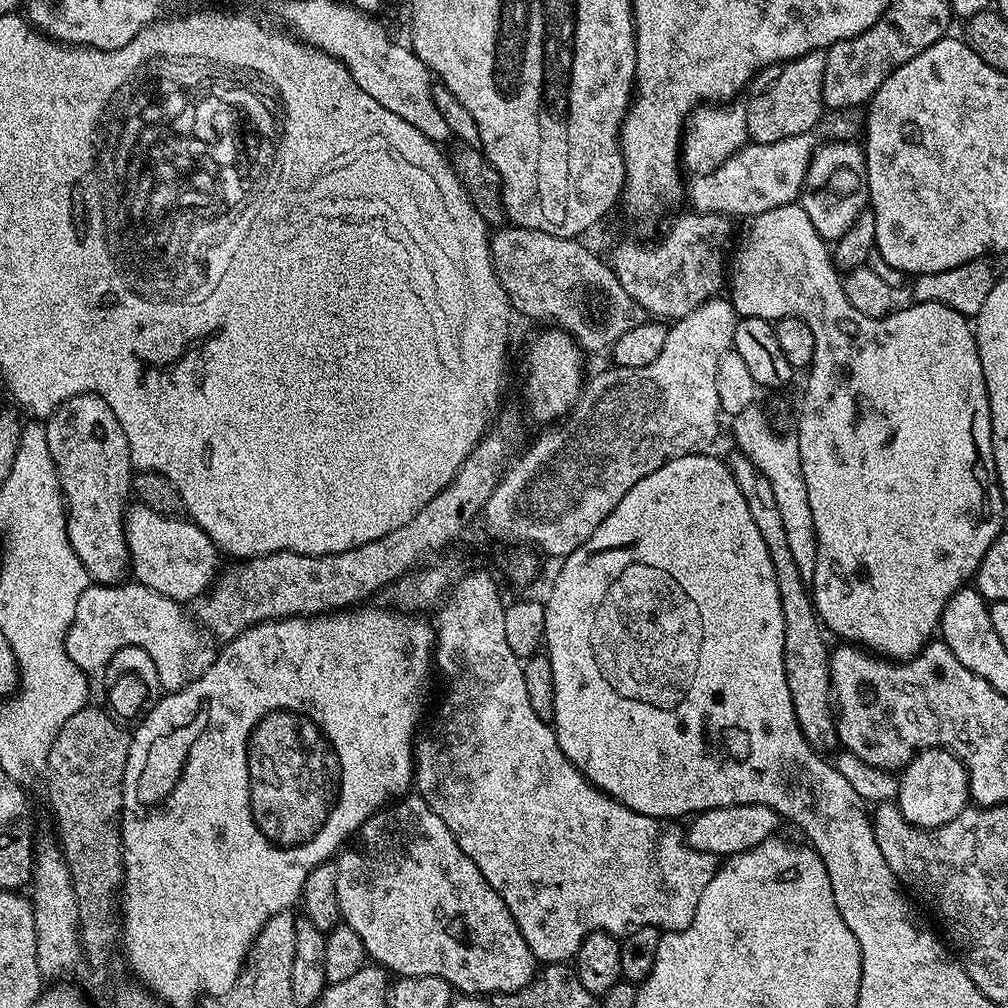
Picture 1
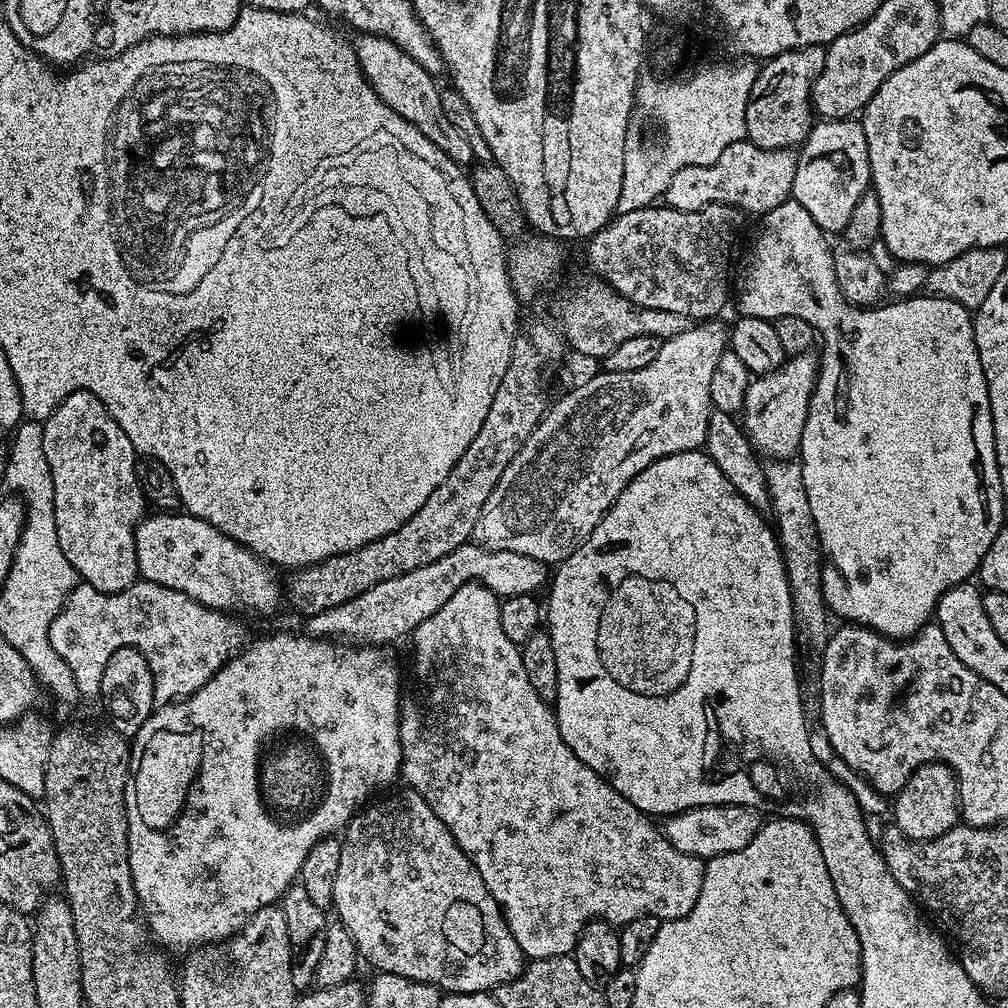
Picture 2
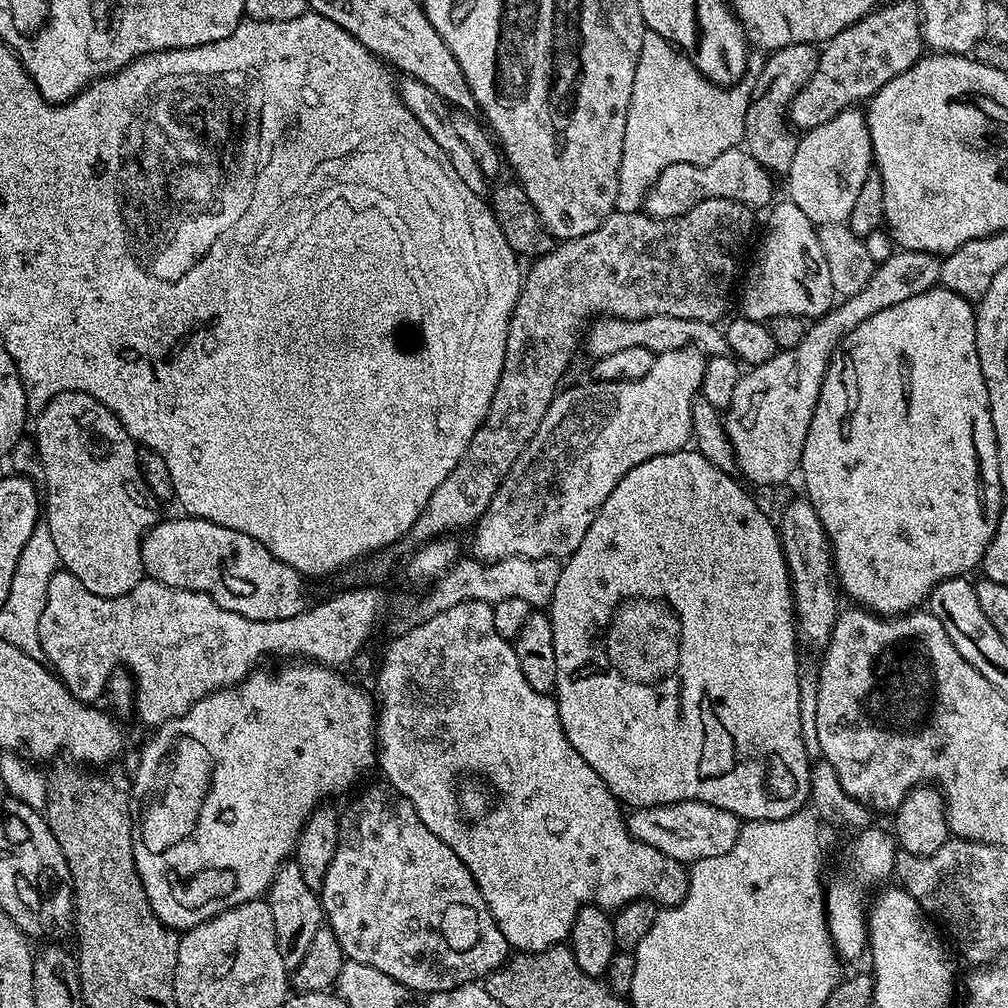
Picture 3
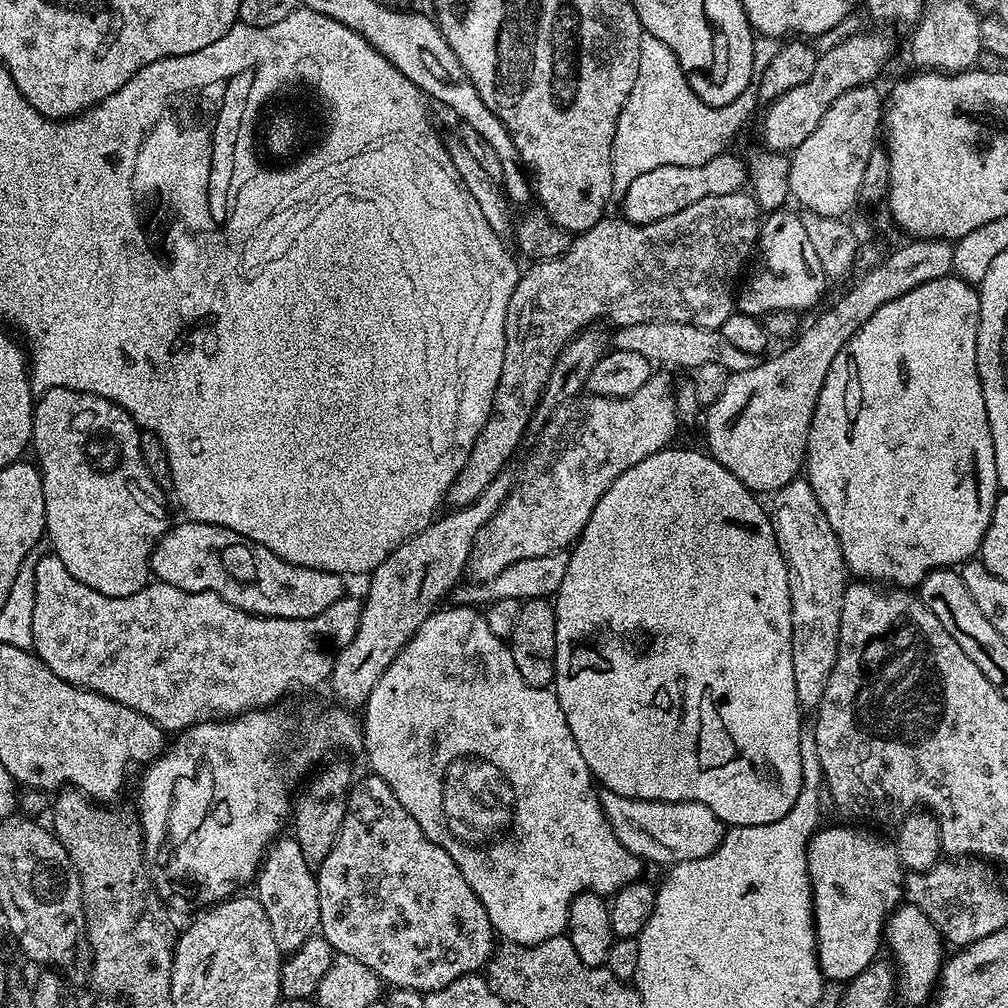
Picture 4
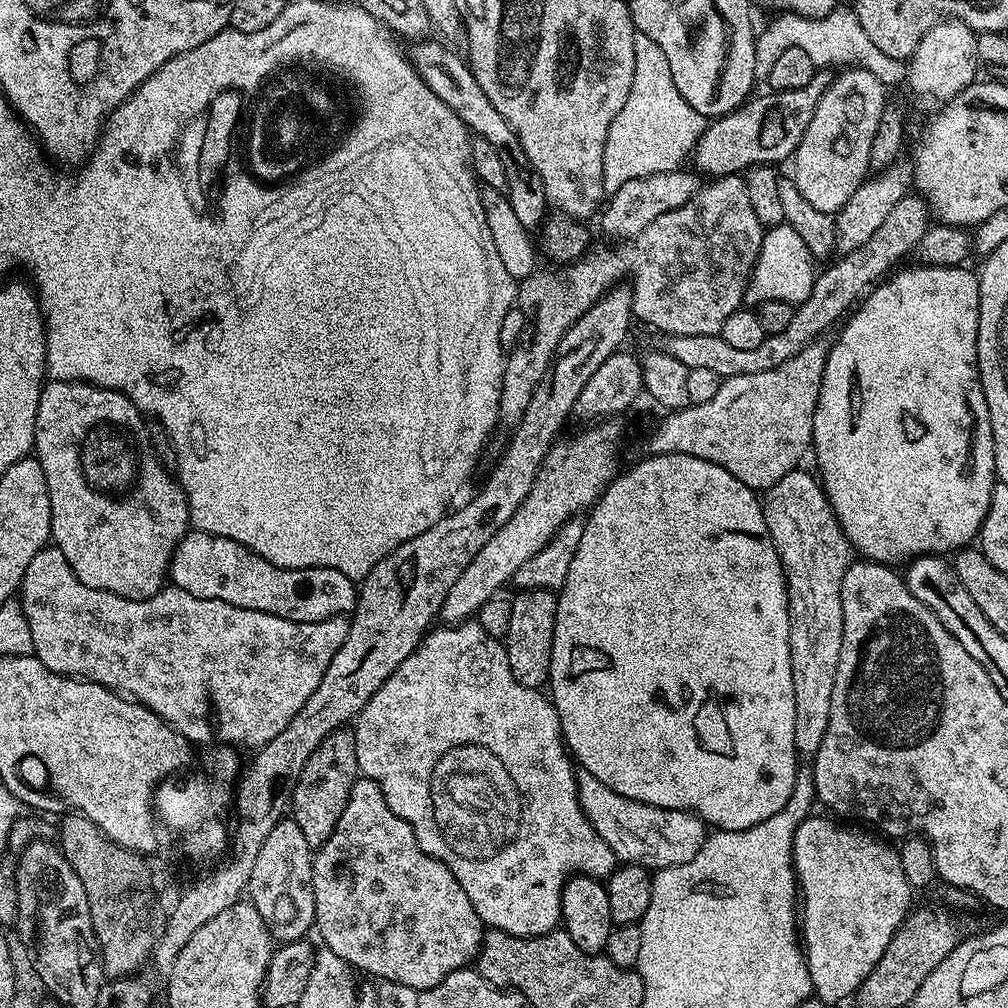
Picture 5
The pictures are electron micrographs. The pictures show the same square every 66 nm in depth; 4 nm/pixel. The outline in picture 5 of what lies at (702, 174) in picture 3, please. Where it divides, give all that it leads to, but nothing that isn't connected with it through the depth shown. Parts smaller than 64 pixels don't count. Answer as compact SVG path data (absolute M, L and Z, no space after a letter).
M684 171L659 172L642 178L634 178L630 182L623 184L616 192L607 197L606 203L599 213L598 221L600 220L601 230L606 235L613 236L611 238L613 241L630 240L632 237L642 234L642 230L646 226L650 226L650 222L654 222L654 218L662 218L662 214L666 214L670 210L678 210L683 204L690 202L690 198L694 198L694 194L702 187L702 180L695 171Z

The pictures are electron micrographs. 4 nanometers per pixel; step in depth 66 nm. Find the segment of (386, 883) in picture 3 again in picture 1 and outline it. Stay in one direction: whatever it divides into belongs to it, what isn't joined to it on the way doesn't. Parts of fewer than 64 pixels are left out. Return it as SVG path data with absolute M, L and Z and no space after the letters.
M408 794L403 798L397 799L395 802L389 803L383 808L379 808L376 813L361 826L360 831L356 833L354 839L339 853L338 859L335 861L338 870L338 906L340 907L340 919L343 923L350 926L350 930L354 930L354 934L358 934L358 938L362 938L362 946L369 961L375 962L382 968L387 968L389 973L401 976L433 976L434 978L443 978L453 990L460 994L471 994L477 998L488 998L493 994L503 994L505 992L517 992L534 979L538 971L538 961L536 955L530 950L530 946L526 946L526 938L522 938L522 930L518 930L518 926L514 922L514 918L510 914L510 910L506 906L506 902L502 902L502 898L494 890L494 886L490 886L490 882L486 882L486 878L482 878L482 870L478 870L478 866L474 866L474 862L466 854L466 850L462 850L462 846L458 846L458 842L454 838L454 834L450 834L450 826L446 826L446 822L442 822L442 818L438 818L438 814L434 814L434 810L427 802L418 794Z

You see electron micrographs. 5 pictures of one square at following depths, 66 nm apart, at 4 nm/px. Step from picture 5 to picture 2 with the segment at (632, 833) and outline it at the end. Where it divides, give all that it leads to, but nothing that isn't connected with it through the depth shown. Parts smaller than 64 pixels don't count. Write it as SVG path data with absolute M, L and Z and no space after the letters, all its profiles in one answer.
M711 804L667 817L663 821L662 831L665 838L678 850L691 856L711 858L742 850L742 846L746 846L746 842L754 838L761 823L761 813L755 808L743 808L737 804Z

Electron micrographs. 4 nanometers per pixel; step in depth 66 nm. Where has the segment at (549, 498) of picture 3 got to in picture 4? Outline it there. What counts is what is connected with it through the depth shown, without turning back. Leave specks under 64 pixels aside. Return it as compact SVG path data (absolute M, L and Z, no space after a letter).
M664 370L657 371L648 379L646 386L634 390L634 394L630 394L629 396L593 396L591 394L581 394L553 410L551 418L545 422L543 428L539 429L537 436L540 437L537 438L536 445L533 446L532 453L529 454L528 461L525 462L524 469L521 470L520 476L518 472L518 479L512 485L512 492L505 498L503 506L496 511L494 518L490 518L490 522L486 522L486 526L482 526L482 530L474 542L466 569L467 575L471 577L473 581L479 582L494 578L498 574L502 574L502 570L506 570L506 566L514 566L514 562L518 562L522 558L553 556L556 552L571 549L573 545L575 545L576 539L582 534L582 530L586 526L590 514L594 514L594 506L598 506L598 498L602 498L602 494L606 494L606 490L610 490L614 478L618 478L623 472L630 470L630 466L634 466L638 462L650 458L650 454L663 452L665 448L669 447L669 445L675 441L672 439L676 436L676 427L678 427L680 421L682 421L682 416L676 411L674 381L672 382L667 374L669 375L669 373Z

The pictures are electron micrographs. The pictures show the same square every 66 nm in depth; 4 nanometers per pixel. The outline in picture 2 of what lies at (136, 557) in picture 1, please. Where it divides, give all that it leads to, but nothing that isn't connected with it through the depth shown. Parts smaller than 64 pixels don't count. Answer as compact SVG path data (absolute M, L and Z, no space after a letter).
M160 510L155 514L145 515L144 519L136 525L136 557L138 558L138 570L143 579L154 582L158 586L166 586L170 590L178 590L182 594L186 594L191 600L196 600L200 604L205 604L208 608L215 608L217 610L232 610L228 608L241 608L244 612L261 612L262 615L268 616L276 607L279 606L280 600L282 604L282 576L273 565L269 564L267 560L263 560L261 556L257 556L246 546L242 546L238 542L234 542L234 538L230 538L226 534L222 534L222 530L218 530L214 526L210 526L210 522L206 522L197 516L189 516L183 511L168 511Z

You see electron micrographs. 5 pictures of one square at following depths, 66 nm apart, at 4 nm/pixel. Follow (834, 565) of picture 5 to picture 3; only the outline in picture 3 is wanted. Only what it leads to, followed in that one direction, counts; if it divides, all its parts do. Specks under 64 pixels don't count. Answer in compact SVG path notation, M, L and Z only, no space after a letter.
M808 499L796 500L784 512L784 528L779 529L780 539L784 545L784 559L788 561L788 574L792 581L792 595L794 597L794 615L798 636L812 648L823 650L830 642L830 634L836 625L838 607L836 608L836 592L838 596L838 585L834 579L832 566L832 543L828 540L826 530L814 510L814 506Z

